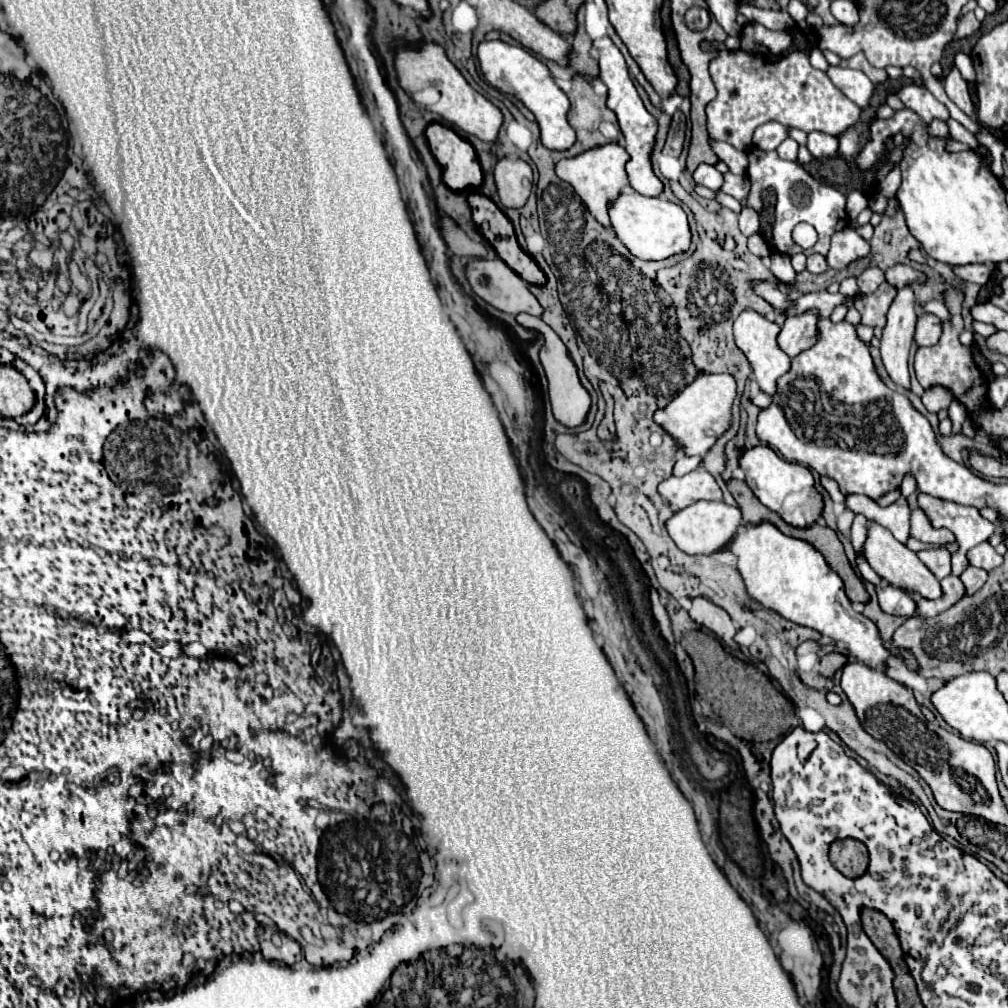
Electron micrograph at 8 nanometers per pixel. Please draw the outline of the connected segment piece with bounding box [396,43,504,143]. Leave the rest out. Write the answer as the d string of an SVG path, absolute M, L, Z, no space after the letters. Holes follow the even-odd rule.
M426 43L422 47L422 51L398 49L398 53L396 53L396 71L398 71L400 87L410 97L416 97L416 93L420 93L420 91L430 93L428 99L422 99L424 107L420 107L420 109L438 113L448 123L454 123L462 131L466 131L470 135L476 135L478 139L482 139L486 143L498 143L498 131L504 123L502 111L468 85L468 81L462 77L462 73L446 57L444 47L440 47L436 43ZM432 93L438 95L438 99L432 99Z

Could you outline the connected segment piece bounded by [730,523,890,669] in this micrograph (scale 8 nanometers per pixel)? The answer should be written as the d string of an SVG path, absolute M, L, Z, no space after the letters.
M762 523L740 527L730 547L732 553L738 555L738 571L744 579L746 593L756 603L796 625L816 629L832 641L842 641L848 647L848 653L860 663L874 669L886 669L890 651L884 645L878 627L852 609L852 603L844 593L844 583L812 545L782 535L772 523Z

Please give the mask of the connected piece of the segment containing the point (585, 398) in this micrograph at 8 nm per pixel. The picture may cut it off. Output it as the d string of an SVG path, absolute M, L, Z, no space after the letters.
M520 313L516 315L518 323L532 329L532 331L538 331L542 337L544 337L544 347L540 349L540 361L544 365L544 371L546 371L546 377L548 377L548 389L550 389L550 403L552 403L552 411L554 411L554 417L564 425L564 427L570 427L570 429L576 429L580 427L586 417L588 417L588 411L590 411L590 393L584 389L584 385L580 383L580 377L578 377L578 367L574 365L566 345L562 343L562 339L552 331L550 333L550 327L540 319L540 317L532 317L528 313Z

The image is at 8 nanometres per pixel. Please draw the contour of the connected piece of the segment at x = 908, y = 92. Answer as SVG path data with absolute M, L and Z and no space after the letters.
M906 85L898 91L898 97L904 103L904 107L912 109L924 123L930 123L932 119L948 121L950 117L948 109L926 87Z

